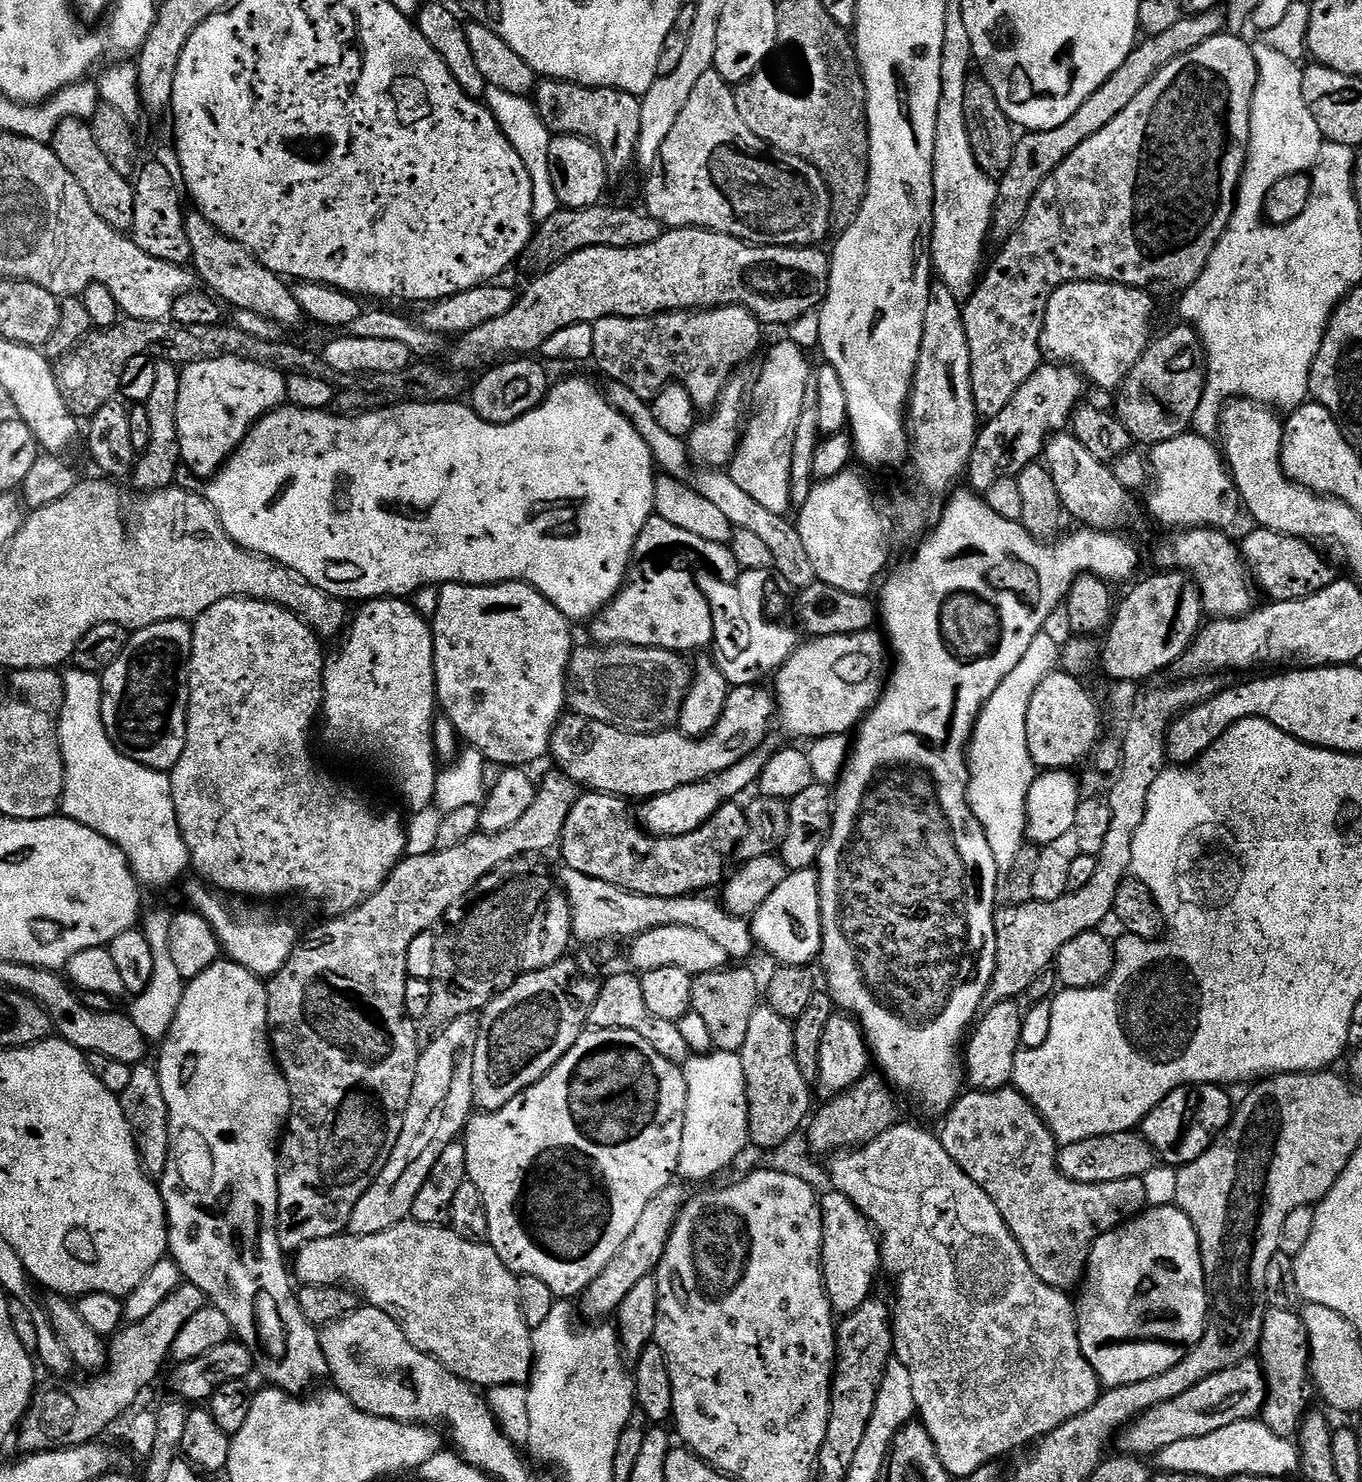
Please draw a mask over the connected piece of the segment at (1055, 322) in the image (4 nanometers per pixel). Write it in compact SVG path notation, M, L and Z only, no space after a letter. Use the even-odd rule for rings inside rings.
M1079 280L1054 290L1046 306L1046 318L1040 335L1041 357L1050 364L1075 368L1100 388L1119 389L1130 370L1134 370L1138 358L1142 358L1142 354L1148 349L1153 335L1152 300L1148 295L1143 288L1111 284L1105 280Z

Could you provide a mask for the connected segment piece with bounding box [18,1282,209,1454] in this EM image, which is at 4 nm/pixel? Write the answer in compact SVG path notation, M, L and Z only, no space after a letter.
M182 1282L178 1290L169 1294L147 1318L142 1318L142 1322L121 1327L120 1331L111 1337L107 1345L107 1367L99 1375L85 1379L85 1384L72 1384L69 1388L41 1387L33 1395L32 1404L24 1411L24 1418L20 1422L18 1440L20 1436L21 1453L53 1452L99 1441L103 1437L100 1435L139 1398L140 1392L146 1391L159 1378L160 1371L164 1368L164 1359L167 1361L171 1357L174 1338L178 1338L182 1326L186 1326L186 1321L198 1314L198 1310L207 1307L209 1303L206 1294L202 1294L198 1286Z

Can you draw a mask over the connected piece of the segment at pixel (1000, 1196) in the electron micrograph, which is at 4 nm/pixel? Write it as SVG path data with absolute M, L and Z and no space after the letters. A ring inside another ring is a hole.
M1015 1087L999 1088L993 1092L965 1091L960 1099L948 1109L943 1120L944 1125L938 1128L938 1135L942 1146L946 1146L946 1154L950 1154L950 1158L954 1158L954 1162L958 1166L962 1166L965 1174L970 1178L974 1178L974 1182L978 1182L978 1186L982 1186L982 1190L986 1190L990 1202L994 1202L994 1206L998 1206L998 1214L1002 1214L1002 1218L1006 1222L1010 1234L1018 1242L1022 1254L1026 1254L1026 1262L1030 1262L1030 1270L1034 1270L1034 1274L1038 1274L1038 1278L1042 1278L1042 1282L1046 1282L1046 1286L1061 1290L1075 1289L1084 1279L1084 1271L1088 1268L1090 1250L1094 1246L1096 1239L1102 1234L1106 1234L1110 1230L1114 1230L1115 1228L1119 1228L1120 1225L1128 1223L1129 1220L1134 1219L1135 1216L1140 1215L1141 1212L1149 1207L1148 1199L1146 1198L1146 1186L1141 1178L1126 1178L1122 1182L1079 1184L1063 1176L1060 1173L1060 1167L1056 1165L1058 1145L1052 1137L1051 1130L1046 1127L1039 1112L1036 1111L1032 1104L1020 1092L1016 1091Z

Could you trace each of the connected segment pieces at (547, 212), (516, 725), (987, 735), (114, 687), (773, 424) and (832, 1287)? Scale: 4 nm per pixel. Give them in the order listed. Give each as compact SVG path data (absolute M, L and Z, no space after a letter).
M488 88L486 92L486 107L498 122L502 134L518 150L518 158L522 158L522 163L526 165L526 170L530 170L530 186L534 190L534 210L532 211L533 221L539 222L550 218L554 213L561 211L562 206L558 202L558 194L554 194L554 185L550 183L550 142L553 133L542 122L539 110L535 103L528 96L518 94L506 94L506 90Z
M518 580L506 584L446 584L440 588L438 614L430 618L434 642L434 670L436 671L436 699L443 715L456 729L457 737L465 745L477 748L489 765L529 766L549 755L556 723L566 712L568 695L568 663L574 651L570 622L548 601L537 588Z
M1045 630L1036 635L1018 666L1002 678L998 690L994 690L992 697L985 702L976 718L976 729L972 732L968 749L968 801L974 818L978 818L986 834L986 842L990 842L990 850L994 850L994 862L1002 874L1014 866L1018 850L1026 843L1027 798L1038 775L1026 740L1026 710L1030 710L1034 690L1038 690L1039 684L1060 666L1062 644L1050 632Z
M167 620L137 628L129 635L126 650L103 672L102 722L114 746L126 758L159 772L171 773L186 750L188 725L188 663L192 661L192 624L187 620Z
M788 338L782 339L781 344L776 344L768 352L764 365L760 368L760 377L756 380L756 388L750 392L750 411L746 416L746 423L742 429L740 445L730 465L730 475L734 482L754 502L759 502L765 510L770 510L779 516L788 516L793 511L794 505L790 498L790 458L794 454L794 433L798 427L798 418L802 415L806 394L810 391L810 381L814 376L813 365L808 365L809 353L792 343Z
M828 1190L820 1196L822 1210L822 1274L832 1311L849 1316L862 1302L874 1295L876 1275L881 1275L880 1238L872 1223L846 1198L846 1194Z

